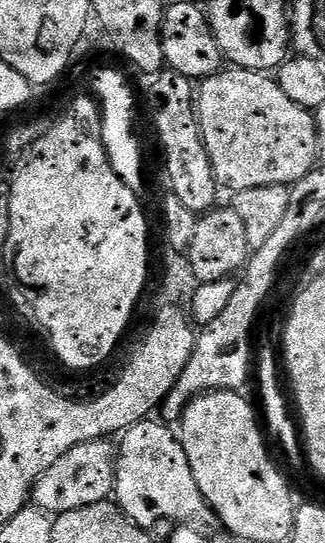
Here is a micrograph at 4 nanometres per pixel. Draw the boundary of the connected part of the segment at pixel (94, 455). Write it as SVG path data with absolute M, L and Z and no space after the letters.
M106 438L94 439L91 443L82 443L69 449L69 453L61 457L61 461L49 465L49 469L45 469L43 476L35 482L34 506L54 517L73 509L81 509L85 505L108 502L115 490L116 458L116 444Z

